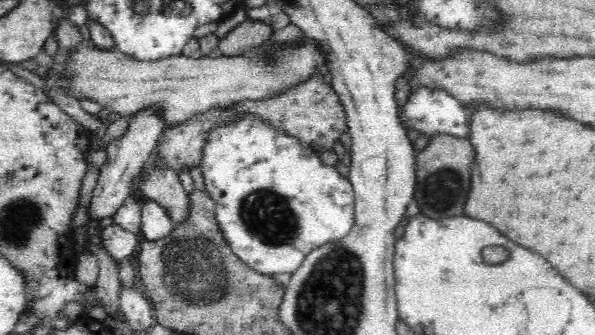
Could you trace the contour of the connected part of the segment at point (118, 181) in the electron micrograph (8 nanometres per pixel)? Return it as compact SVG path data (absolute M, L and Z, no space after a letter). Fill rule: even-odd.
M146 109L129 120L129 129L125 136L107 144L107 163L100 169L101 175L93 190L88 209L90 220L97 219L100 222L103 218L112 217L123 206L125 199L132 194L133 180L142 174L145 164L155 151L159 135L165 129L161 111Z

